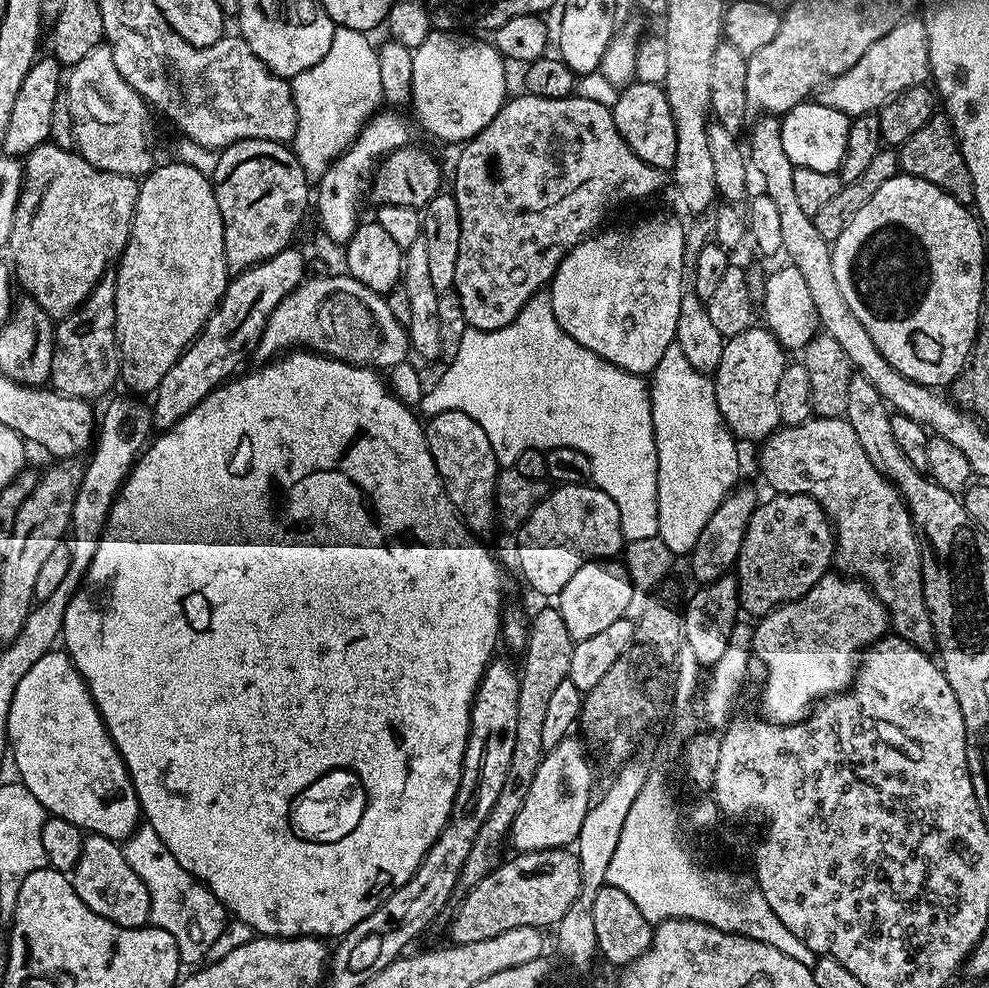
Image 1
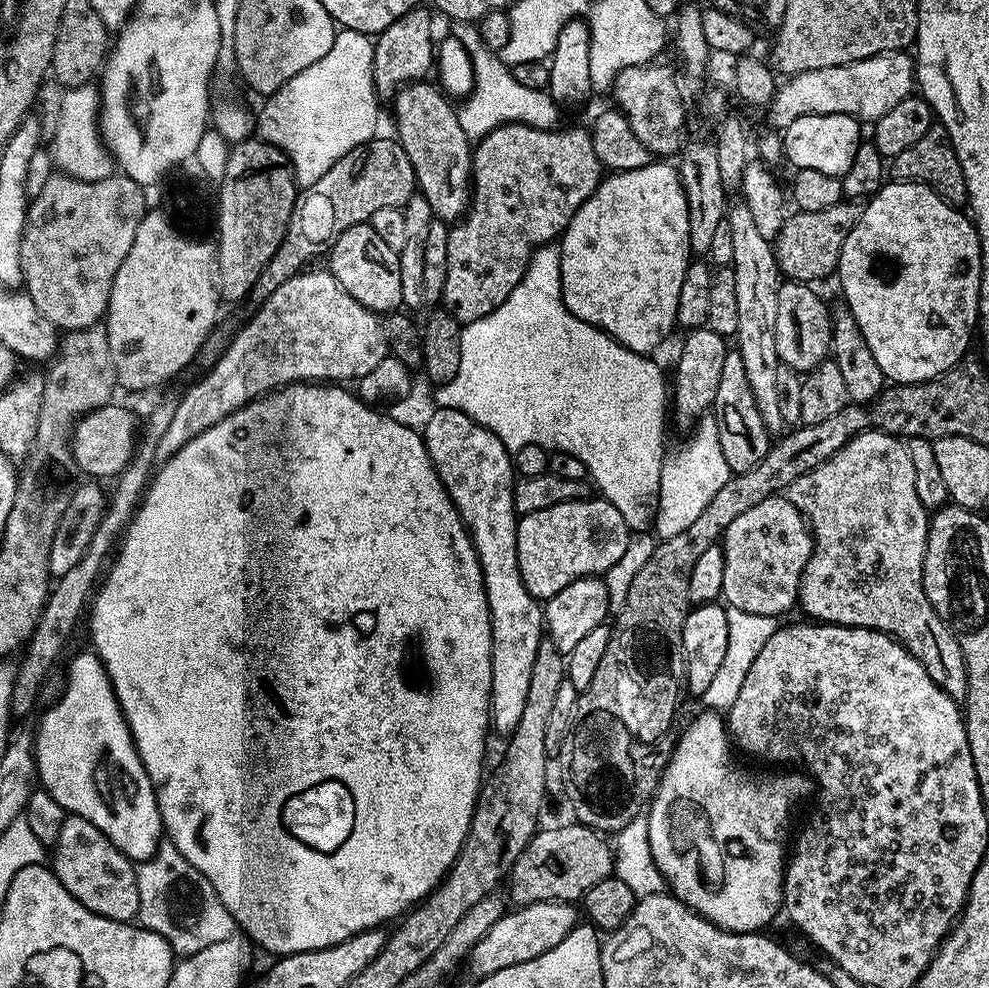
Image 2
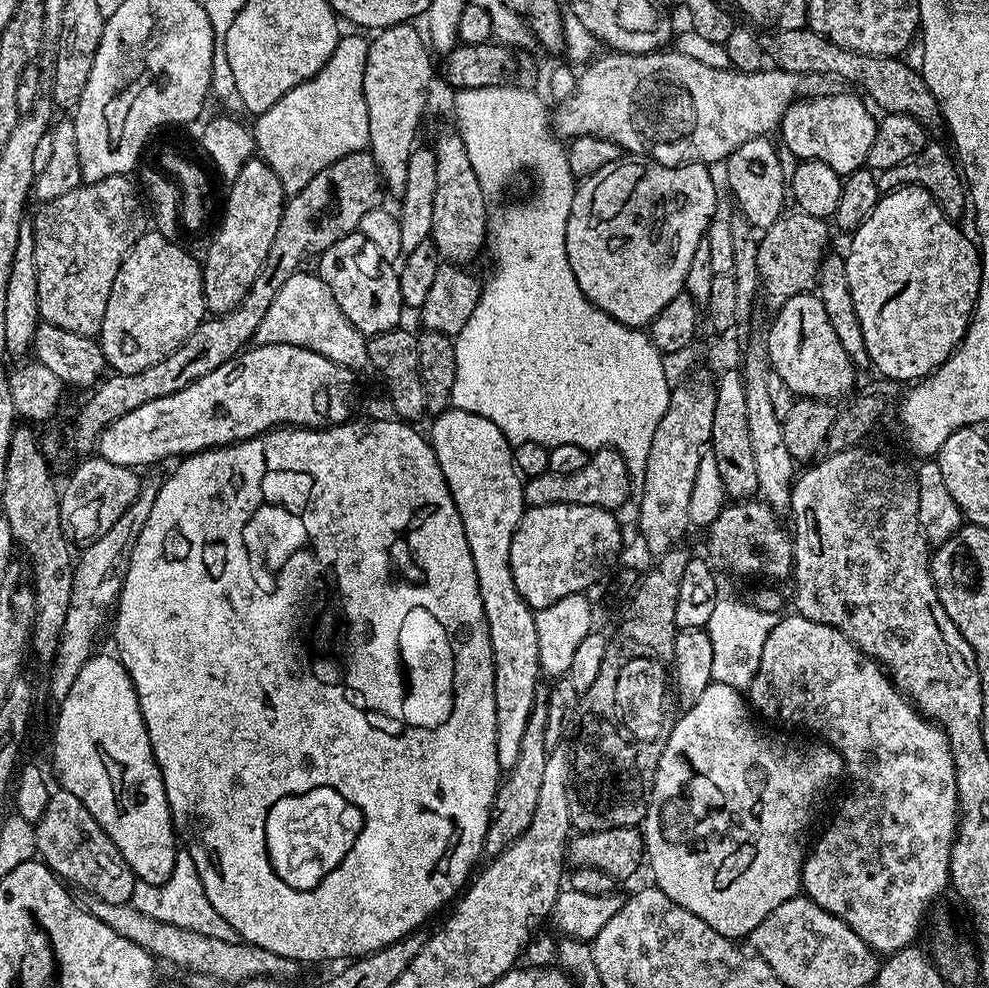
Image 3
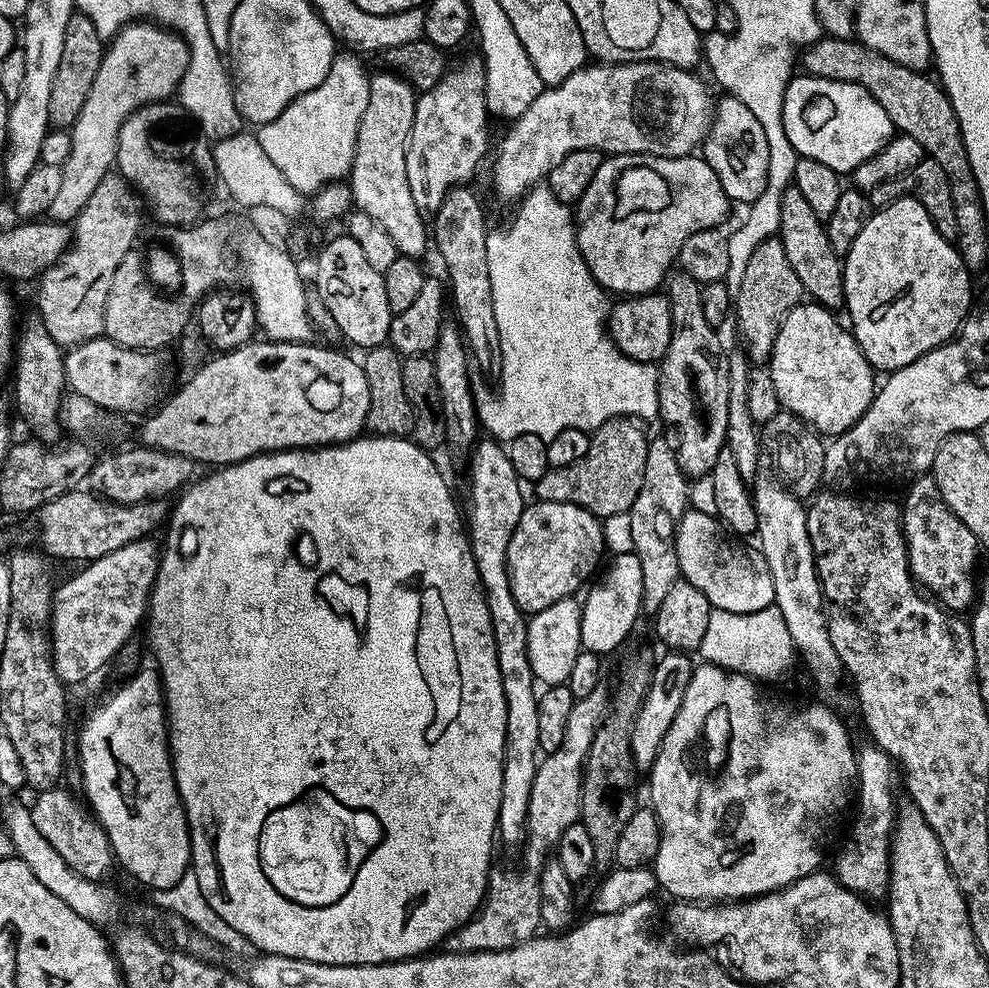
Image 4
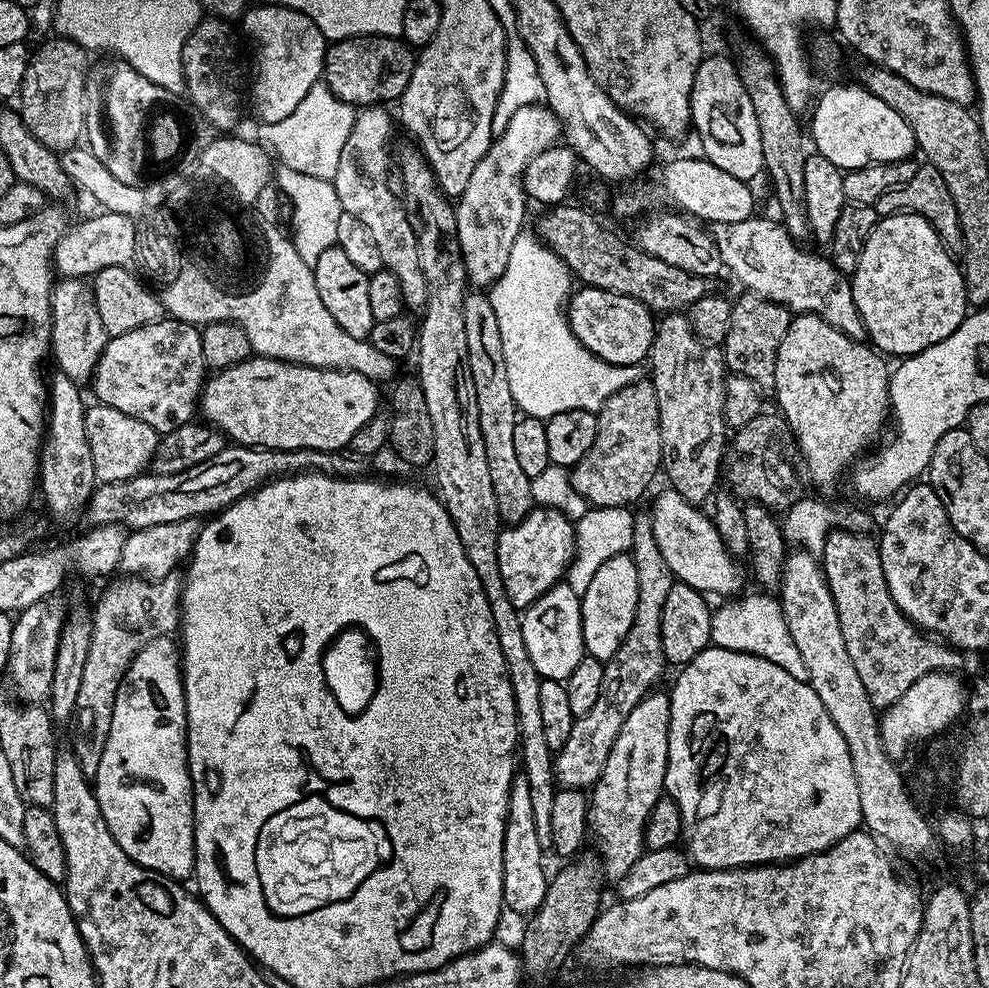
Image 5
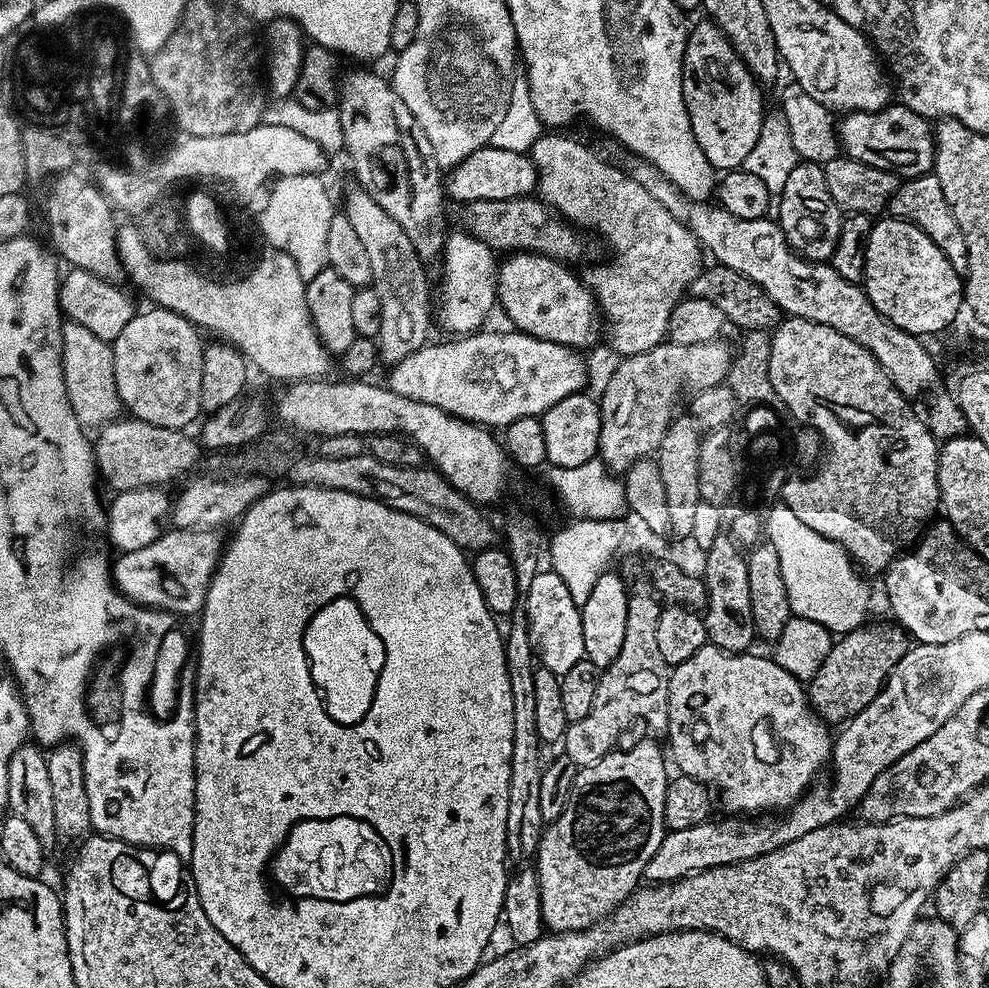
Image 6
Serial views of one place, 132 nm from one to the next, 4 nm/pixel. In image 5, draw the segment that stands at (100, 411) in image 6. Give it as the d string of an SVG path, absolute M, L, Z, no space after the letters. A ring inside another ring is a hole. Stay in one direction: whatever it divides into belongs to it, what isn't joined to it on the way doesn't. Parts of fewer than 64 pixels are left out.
M60 278L52 285L50 298L52 311L52 347L51 359L56 359L55 367L66 378L76 385L84 386L92 379L96 364L100 360L102 350L109 342L106 326L102 326L102 317L98 314L98 306L94 302L94 290L87 279L69 280Z

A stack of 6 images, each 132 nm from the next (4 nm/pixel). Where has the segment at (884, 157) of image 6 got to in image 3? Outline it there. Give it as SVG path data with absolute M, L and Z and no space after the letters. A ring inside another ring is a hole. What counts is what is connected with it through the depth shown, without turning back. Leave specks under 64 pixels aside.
M844 91L848 92L828 92L825 96L813 94L807 98L797 98L786 110L778 129L778 136L784 139L783 147L793 157L826 162L826 166L839 172L841 177L849 176L854 170L867 165L878 123L877 117L872 117L873 109L855 91Z

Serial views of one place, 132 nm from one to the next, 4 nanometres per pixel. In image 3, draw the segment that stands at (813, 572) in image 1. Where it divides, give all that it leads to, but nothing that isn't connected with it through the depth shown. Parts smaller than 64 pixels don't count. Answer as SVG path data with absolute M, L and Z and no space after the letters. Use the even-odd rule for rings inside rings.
M749 498L743 502L732 502L729 503L723 510L718 514L718 518L714 518L714 522L708 525L706 529L706 535L708 535L708 553L706 553L707 559L710 561L713 569L717 573L723 574L723 572L729 572L732 576L761 576L761 581L764 582L780 582L776 580L784 580L793 575L794 572L794 561L792 559L792 542L793 537L790 535L789 529L786 527L784 529L784 524L781 517L770 507L769 504L761 502L759 499L756 498Z

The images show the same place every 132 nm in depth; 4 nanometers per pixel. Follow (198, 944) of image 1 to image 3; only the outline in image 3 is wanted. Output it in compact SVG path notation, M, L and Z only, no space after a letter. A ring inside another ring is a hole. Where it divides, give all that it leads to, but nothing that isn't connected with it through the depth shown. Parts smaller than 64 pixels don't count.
M187 850L176 853L174 870L170 878L161 884L148 884L137 880L131 901L142 914L150 914L150 918L158 918L158 922L166 922L170 926L182 926L186 930L194 930L194 934L206 934L206 938L222 938L222 942L237 942L236 931L214 910L210 898L206 898L206 890L202 886L202 878L198 878L198 866L194 866L194 858L190 858Z

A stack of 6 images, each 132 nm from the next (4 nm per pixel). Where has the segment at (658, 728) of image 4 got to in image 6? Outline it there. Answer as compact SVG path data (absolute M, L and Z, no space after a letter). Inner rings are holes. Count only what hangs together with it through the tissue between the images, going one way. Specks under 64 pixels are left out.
M640 740L629 752L613 750L605 754L596 764L581 767L577 771L574 778L574 786L570 790L570 798L568 799L566 810L562 810L562 814L553 824L545 827L540 846L534 857L534 867L538 874L538 886L542 890L542 918L544 919L544 927L549 933L577 932L583 928L589 928L594 922L609 916L619 904L626 902L628 897L637 888L641 887L642 877L646 870L646 862L650 862L650 858L654 858L654 850L658 850L658 846L662 842L666 831L664 826L664 803L666 802L666 790L668 789L670 772L664 769L666 752L663 747L661 748L652 740Z

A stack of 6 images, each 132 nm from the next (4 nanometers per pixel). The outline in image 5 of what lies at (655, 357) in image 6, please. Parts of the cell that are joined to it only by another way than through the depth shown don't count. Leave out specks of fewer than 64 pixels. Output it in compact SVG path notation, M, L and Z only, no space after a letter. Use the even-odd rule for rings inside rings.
M641 378L633 384L627 384L618 390L603 404L596 418L596 437L594 446L586 450L586 458L571 469L571 483L589 505L593 508L626 508L635 505L635 500L648 488L648 483L661 471L660 455L660 415L658 414L658 398L651 379Z

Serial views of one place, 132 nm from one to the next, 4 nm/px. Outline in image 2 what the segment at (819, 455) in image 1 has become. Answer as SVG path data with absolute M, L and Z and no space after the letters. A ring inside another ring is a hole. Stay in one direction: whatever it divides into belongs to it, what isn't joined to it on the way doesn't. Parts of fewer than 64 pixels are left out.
M869 430L859 432L838 454L822 466L794 478L786 495L804 515L812 530L810 562L800 579L799 607L809 612L811 619L825 624L840 624L844 628L869 628L887 632L900 641L930 674L930 678L951 700L967 701L968 675L962 650L948 623L930 606L924 589L924 559L928 541L929 509L918 502L914 487L914 465L910 463L908 445L889 432Z

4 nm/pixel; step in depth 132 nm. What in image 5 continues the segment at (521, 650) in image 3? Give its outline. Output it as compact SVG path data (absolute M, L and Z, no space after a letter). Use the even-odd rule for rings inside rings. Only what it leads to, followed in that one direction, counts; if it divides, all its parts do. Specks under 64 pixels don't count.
M523 774L513 775L502 838L502 898L509 913L517 912L523 918L528 918L538 910L538 906L542 906L550 879L549 873L544 873L544 856L546 850L538 842L534 823L530 782L526 782Z

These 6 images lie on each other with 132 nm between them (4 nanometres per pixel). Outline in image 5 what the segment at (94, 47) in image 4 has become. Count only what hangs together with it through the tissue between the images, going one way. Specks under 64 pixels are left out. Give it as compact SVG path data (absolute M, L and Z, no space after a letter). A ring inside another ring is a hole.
M53 35L28 58L26 78L22 78L18 111L26 130L34 134L42 146L57 154L77 147L85 135L85 124L90 111L84 105L84 91L88 88L89 53L76 41Z

